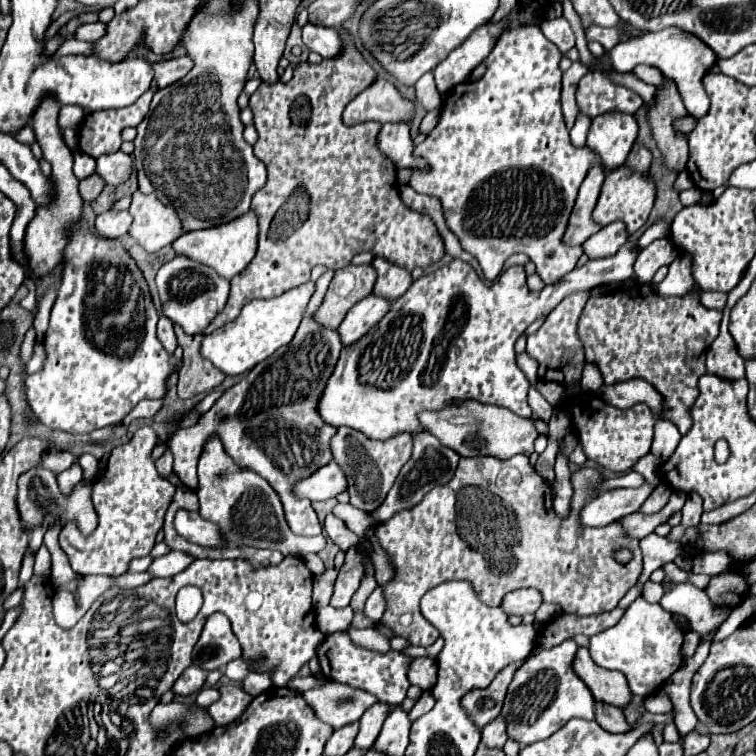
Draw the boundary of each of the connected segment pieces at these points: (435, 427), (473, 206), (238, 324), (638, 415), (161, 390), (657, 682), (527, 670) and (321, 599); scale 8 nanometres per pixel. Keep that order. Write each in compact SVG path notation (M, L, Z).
M461 401L459 405L447 405L437 411L419 413L419 423L431 431L441 445L457 451L461 457L475 455L495 455L495 457L513 457L517 453L531 455L533 441L537 437L537 429L531 419L523 419L503 407L483 405L479 401Z
M517 25L517 27L511 27L511 29L505 29L499 37L499 41L495 43L493 51L487 55L487 59L483 61L483 65L487 67L487 71L483 73L483 77L479 81L473 81L473 83L461 83L457 87L453 87L445 101L443 101L443 107L441 107L441 115L439 115L439 121L435 125L435 129L425 137L423 143L419 143L415 149L413 149L413 157L421 157L423 161L429 163L429 169L427 173L419 173L419 169L411 169L411 181L409 185L423 193L423 195L435 195L439 197L441 201L441 207L443 207L443 215L445 215L445 223L447 227L459 237L461 241L461 247L471 253L481 269L483 269L483 275L493 281L499 273L501 273L501 267L503 263L515 253L515 251L523 251L531 257L531 261L536 265L536 273L543 279L545 285L551 285L555 281L559 281L563 275L567 275L577 259L581 257L581 247L565 247L561 243L561 237L565 233L565 227L567 227L567 219L569 219L569 213L573 209L573 203L575 203L575 197L577 197L577 191L579 191L579 185L583 183L585 175L587 175L587 169L591 167L591 163L595 161L595 153L587 147L573 147L571 141L569 141L569 129L565 127L565 121L563 121L563 113L561 113L561 77L563 77L563 71L559 69L559 61L561 61L561 51L557 49L555 43L547 41L541 33L541 27L539 25Z
M309 281L305 285L285 291L279 297L249 301L237 319L229 321L221 329L203 337L201 355L225 375L241 375L251 371L259 361L263 361L273 351L277 351L279 347L287 345L293 339L313 291L315 291L315 283Z
M577 393L569 395L563 401L563 409L571 417L577 433L579 443L583 447L583 453L595 461L597 465L613 471L613 473L625 473L629 471L635 461L649 453L651 441L653 441L653 413L645 403L637 403L629 409L615 409L613 405L607 405L601 401L601 397L595 393Z
M79 221L71 233L71 243L63 253L63 261L63 283L45 333L47 363L39 373L25 379L25 387L27 401L43 425L71 435L85 435L123 421L143 399L161 399L165 395L167 375L179 365L155 335L159 315L153 307L145 279L135 261L127 255L123 243L93 237L89 235L85 221Z
M639 595L625 611L625 615L619 619L617 625L613 625L611 629L605 629L603 633L597 633L589 639L589 653L593 657L593 661L605 669L617 669L621 671L625 677L627 677L627 683L629 683L629 689L631 693L635 695L651 695L655 691L659 691L663 687L663 683L677 671L677 667L681 665L681 655L679 655L679 649L681 649L681 643L683 643L683 631L677 629L677 625L671 621L671 615L659 605L659 603L647 603L643 599L643 595Z
M569 639L557 647L531 653L515 671L515 677L503 701L501 717L507 725L507 735L521 747L547 739L573 717L587 721L593 719L595 699L591 697L591 691L585 687L585 683L571 669L575 651L577 643Z
M325 569L323 575L317 575L313 581L313 601L319 607L327 607L331 601L331 593L333 593L333 585L335 585L335 577L337 571L335 569Z

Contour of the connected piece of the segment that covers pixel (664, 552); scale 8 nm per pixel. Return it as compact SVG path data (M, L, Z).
M655 533L643 537L639 545L641 545L641 551L643 551L643 563L645 563L643 573L641 573L639 581L637 581L639 587L649 579L649 575L655 569L659 569L667 561L673 561L681 553L681 545L679 543L671 543L665 537L659 537Z

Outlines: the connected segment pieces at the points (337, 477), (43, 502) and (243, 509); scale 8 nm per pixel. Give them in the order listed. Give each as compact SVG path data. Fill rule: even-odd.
M335 461L319 467L319 471L311 473L305 479L295 481L295 485L293 485L295 497L307 497L311 501L331 499L345 489L347 489L345 475L339 469L339 465L335 465Z
M33 467L29 471L25 471L21 477L19 477L19 491L17 491L17 505L27 505L27 511L19 511L19 517L25 525L29 527L35 527L35 525L41 525L41 523L47 523L53 525L53 523L63 523L63 521L75 521L79 525L79 531L83 535L91 535L95 531L95 525L97 525L97 513L91 505L91 483L89 481L81 481L77 483L69 495L65 495L61 489L59 489L59 483L57 483L57 477L43 469L43 467Z
M211 437L205 443L203 455L199 459L199 487L196 494L199 500L199 515L207 521L215 521L223 533L223 547L261 547L277 549L283 555L305 557L307 553L319 553L325 549L327 541L319 537L297 537L291 533L283 505L275 489L249 469L239 469L229 455L225 455L217 437Z

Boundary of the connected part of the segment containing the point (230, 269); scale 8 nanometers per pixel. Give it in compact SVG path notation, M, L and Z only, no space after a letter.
M249 211L231 223L211 227L211 229L203 229L203 231L183 233L171 245L173 245L177 255L191 257L193 261L199 261L203 265L213 267L219 273L219 277L231 279L249 265L249 261L253 259L253 255L257 251L257 217L253 215L253 211Z

